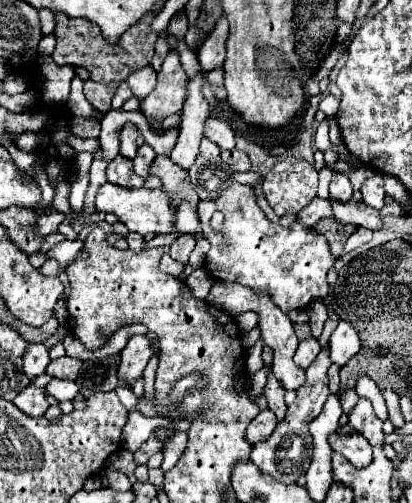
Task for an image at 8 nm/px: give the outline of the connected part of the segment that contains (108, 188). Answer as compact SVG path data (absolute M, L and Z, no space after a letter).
M103 183L99 189L97 189L97 199L95 199L95 207L97 211L103 211L103 213L115 213L119 217L121 223L127 225L129 231L135 231L135 233L149 233L149 235L165 235L165 233L171 233L175 227L173 227L173 221L175 221L175 215L171 211L171 197L163 191L163 189L155 189L155 191L149 191L149 189L135 189L135 191L127 191L125 187L115 187L111 183Z

